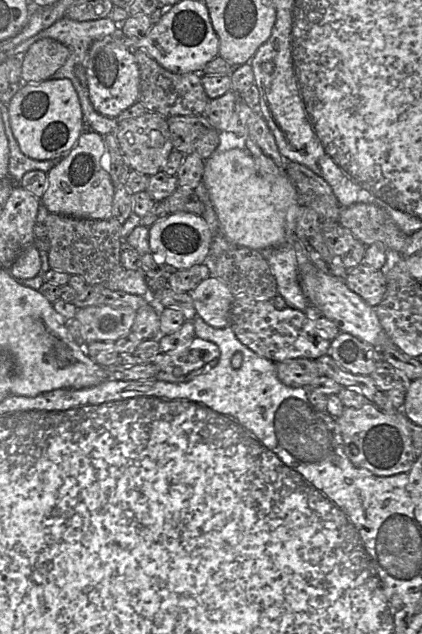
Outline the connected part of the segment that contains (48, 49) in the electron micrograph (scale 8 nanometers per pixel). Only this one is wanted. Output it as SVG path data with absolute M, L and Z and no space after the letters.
M52 38L33 43L22 56L22 81L40 83L48 80L66 62L69 49Z

